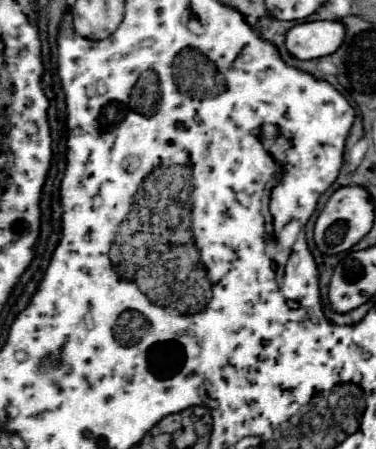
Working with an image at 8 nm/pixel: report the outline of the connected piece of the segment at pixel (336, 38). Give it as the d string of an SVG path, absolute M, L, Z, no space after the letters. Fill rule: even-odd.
M339 21L299 23L285 35L287 53L297 59L319 59L337 51L345 37L345 27Z

